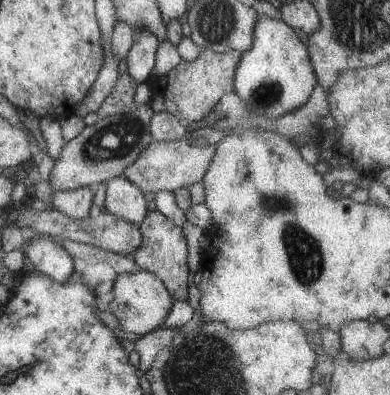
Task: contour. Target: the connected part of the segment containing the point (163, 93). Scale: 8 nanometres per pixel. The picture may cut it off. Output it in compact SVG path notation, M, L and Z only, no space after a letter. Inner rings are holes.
M202 49L196 60L181 59L180 64L174 70L170 70L166 76L149 81L153 95L148 104L153 113L168 112L187 123L201 121L226 93L233 90L234 76L240 60L239 51L228 50L216 53L207 49Z

